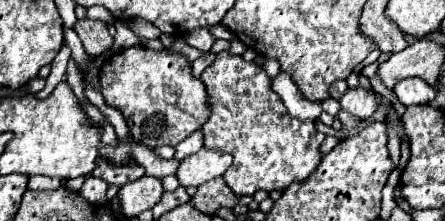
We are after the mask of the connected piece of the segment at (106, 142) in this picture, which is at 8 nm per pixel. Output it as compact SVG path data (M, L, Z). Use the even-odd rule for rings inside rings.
M92 120L92 123L96 127L102 127L103 133L101 137L101 143L104 146L116 145L118 142L117 135L114 127L108 122L96 122Z

